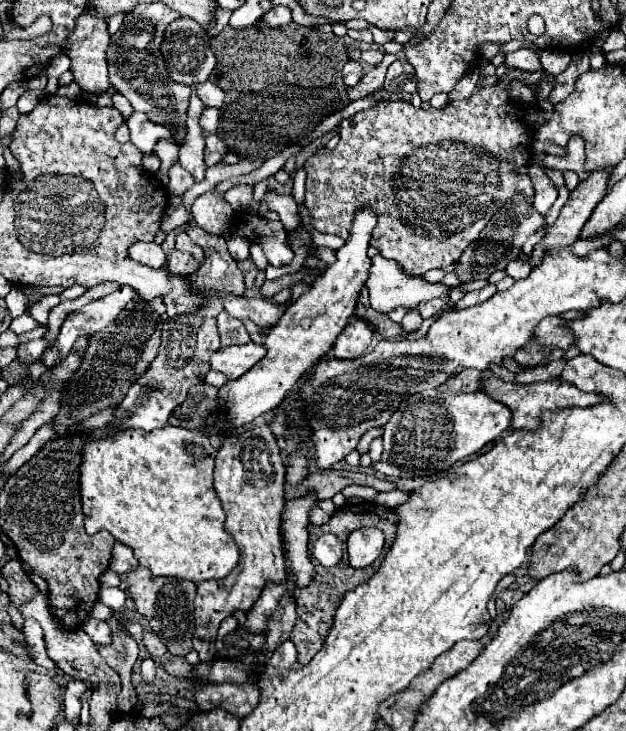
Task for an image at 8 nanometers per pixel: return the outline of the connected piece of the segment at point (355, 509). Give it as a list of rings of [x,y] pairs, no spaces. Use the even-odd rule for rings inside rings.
[[[357,502],[357,504],[345,504],[343,508],[337,508],[337,510],[333,512],[331,520],[329,520],[327,524],[323,524],[321,528],[317,528],[317,530],[321,530],[321,532],[331,532],[331,534],[337,534],[337,536],[341,538],[341,542],[345,544],[345,542],[347,542],[347,536],[351,534],[351,530],[355,530],[355,528],[363,528],[363,526],[375,526],[375,528],[379,528],[379,530],[385,534],[385,546],[383,546],[383,556],[385,556],[385,554],[389,552],[389,548],[391,548],[391,542],[395,540],[395,532],[397,532],[397,516],[395,516],[395,512],[393,512],[393,510],[389,510],[389,508],[375,506],[375,502]]]

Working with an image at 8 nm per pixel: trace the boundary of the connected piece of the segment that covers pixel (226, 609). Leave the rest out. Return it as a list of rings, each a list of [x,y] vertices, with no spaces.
[[[257,426],[251,428],[247,434],[225,438],[215,458],[215,490],[227,518],[223,526],[239,548],[239,564],[223,580],[215,580],[217,586],[211,586],[211,580],[197,584],[197,596],[193,602],[195,604],[193,648],[199,652],[201,662],[213,662],[219,656],[215,640],[219,624],[227,616],[233,616],[237,610],[247,614],[269,582],[287,584],[283,546],[279,536],[283,492],[285,492],[283,482],[285,482],[285,466],[281,460],[281,450],[269,426]]]

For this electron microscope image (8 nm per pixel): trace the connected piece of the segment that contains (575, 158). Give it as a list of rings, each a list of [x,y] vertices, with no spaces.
[[[573,136],[565,148],[563,156],[545,156],[545,166],[549,168],[557,168],[557,170],[575,170],[579,176],[579,184],[583,182],[583,178],[589,176],[589,172],[583,170],[583,162],[585,162],[585,152],[583,152],[583,142],[579,136]]]

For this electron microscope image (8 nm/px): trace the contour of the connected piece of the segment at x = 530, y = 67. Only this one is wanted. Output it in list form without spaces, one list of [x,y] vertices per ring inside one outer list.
[[[521,48],[521,50],[515,50],[515,52],[507,54],[505,56],[505,66],[507,68],[519,68],[519,70],[525,70],[525,72],[541,70],[539,54],[535,50],[529,50],[529,48]]]

